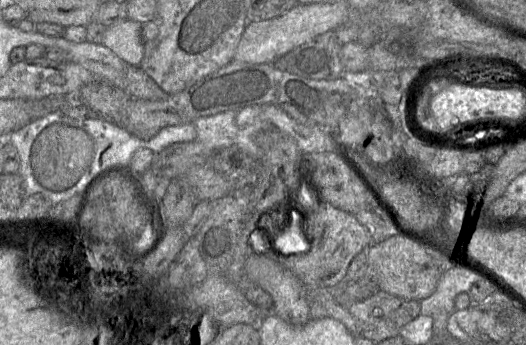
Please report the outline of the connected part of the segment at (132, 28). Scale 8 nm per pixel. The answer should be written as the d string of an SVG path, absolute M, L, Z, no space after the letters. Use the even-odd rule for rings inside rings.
M125 19L108 26L102 45L109 48L128 65L140 67L144 56L142 24Z

